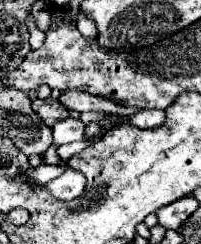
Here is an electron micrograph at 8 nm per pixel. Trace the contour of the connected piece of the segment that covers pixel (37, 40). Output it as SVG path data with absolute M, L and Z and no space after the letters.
M26 22L30 33L29 43L32 50L39 49L45 40L45 34L40 32L34 22Z

